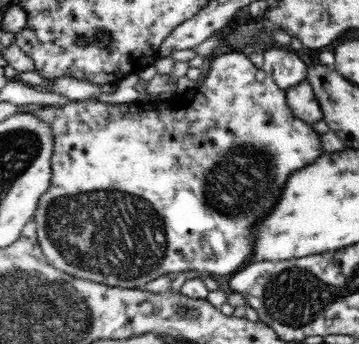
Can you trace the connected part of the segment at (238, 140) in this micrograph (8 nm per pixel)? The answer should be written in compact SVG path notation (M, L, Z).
M217 52L215 54L215 59L213 65L211 65L211 70L209 71L209 76L205 81L205 86L202 89L195 89L190 94L185 94L181 96L176 96L175 98L168 100L154 100L154 101L135 101L129 103L103 103L102 101L97 101L96 98L89 100L77 100L70 101L65 103L65 105L42 105L35 104L35 107L31 111L20 111L17 106L17 112L27 112L31 113L31 116L35 116L36 119L43 121L46 125L50 125L52 128L52 137L53 137L53 151L51 151L51 185L47 187L47 191L39 197L37 207L35 207L33 221L36 225L36 234L38 244L41 246L41 251L45 254L45 258L50 263L51 266L54 266L56 269L63 270L64 272L69 273L73 277L79 279L86 279L87 281L94 281L95 283L102 283L115 288L123 289L133 289L140 288L142 289L146 283L153 281L159 277L167 276L171 273L182 273L182 272L197 272L202 276L215 277L217 279L223 280L235 272L242 269L243 263L247 263L249 253L251 253L251 240L249 240L249 233L251 233L251 227L255 221L259 221L277 201L279 193L281 193L281 187L285 185L287 177L293 173L293 171L299 171L303 169L305 165L309 165L311 161L314 161L323 153L321 148L321 143L319 141L320 135L317 134L313 129L310 129L310 125L301 122L298 118L291 114L289 106L287 106L285 90L281 89L275 82L269 77L269 75L262 69L257 69L250 59L247 58L243 53L233 53L233 52Z

